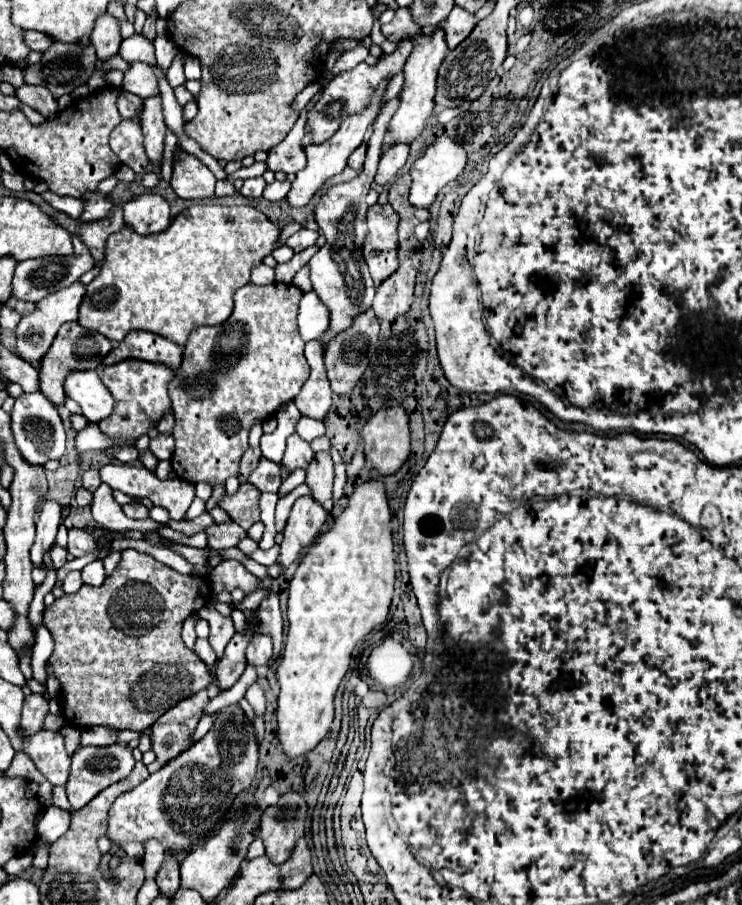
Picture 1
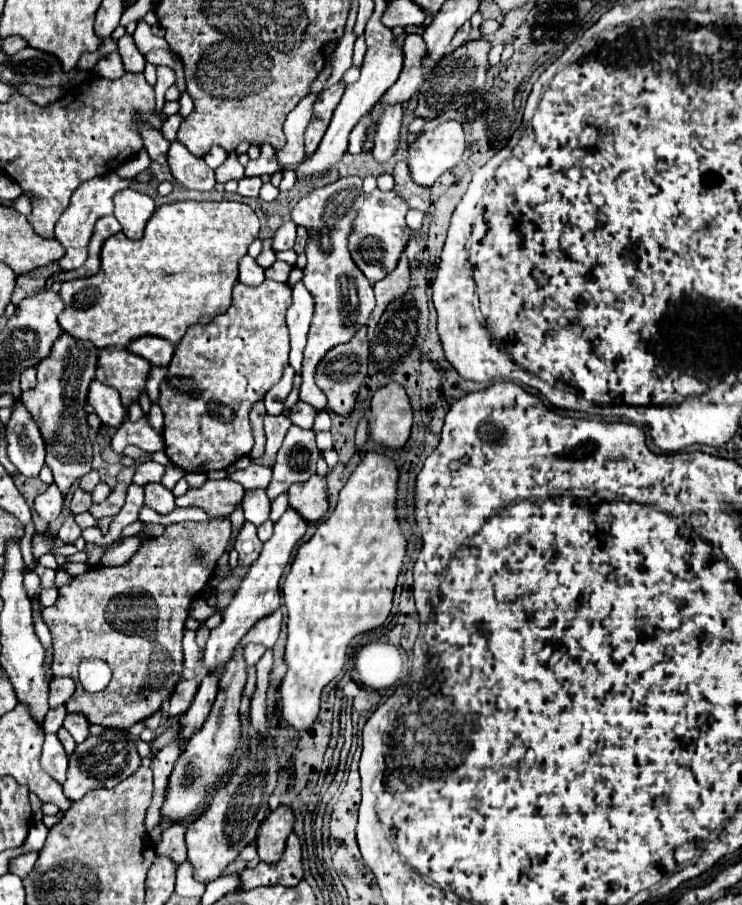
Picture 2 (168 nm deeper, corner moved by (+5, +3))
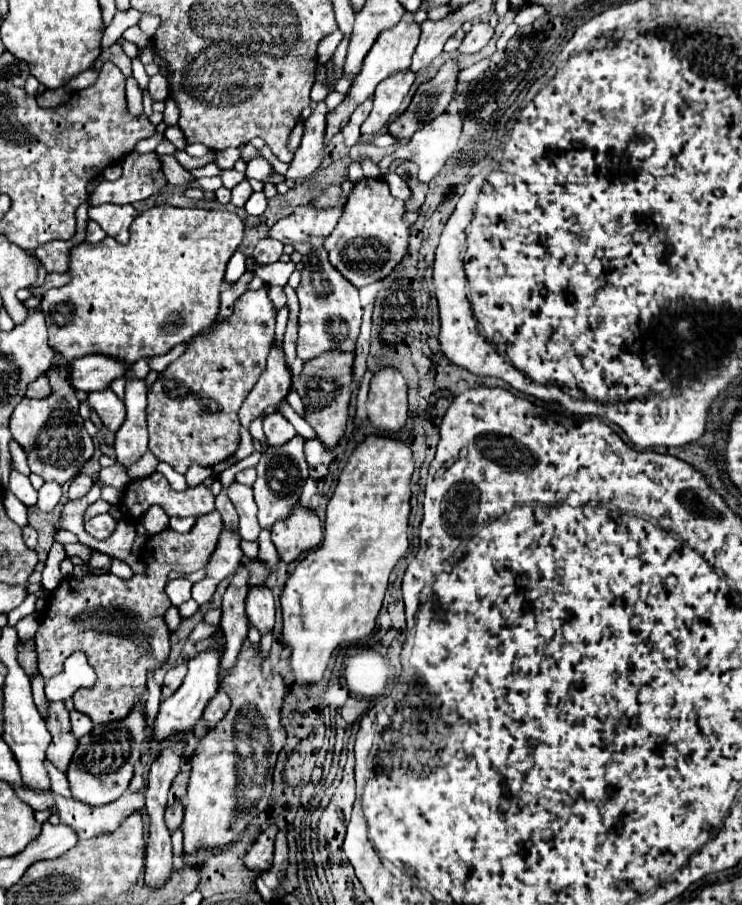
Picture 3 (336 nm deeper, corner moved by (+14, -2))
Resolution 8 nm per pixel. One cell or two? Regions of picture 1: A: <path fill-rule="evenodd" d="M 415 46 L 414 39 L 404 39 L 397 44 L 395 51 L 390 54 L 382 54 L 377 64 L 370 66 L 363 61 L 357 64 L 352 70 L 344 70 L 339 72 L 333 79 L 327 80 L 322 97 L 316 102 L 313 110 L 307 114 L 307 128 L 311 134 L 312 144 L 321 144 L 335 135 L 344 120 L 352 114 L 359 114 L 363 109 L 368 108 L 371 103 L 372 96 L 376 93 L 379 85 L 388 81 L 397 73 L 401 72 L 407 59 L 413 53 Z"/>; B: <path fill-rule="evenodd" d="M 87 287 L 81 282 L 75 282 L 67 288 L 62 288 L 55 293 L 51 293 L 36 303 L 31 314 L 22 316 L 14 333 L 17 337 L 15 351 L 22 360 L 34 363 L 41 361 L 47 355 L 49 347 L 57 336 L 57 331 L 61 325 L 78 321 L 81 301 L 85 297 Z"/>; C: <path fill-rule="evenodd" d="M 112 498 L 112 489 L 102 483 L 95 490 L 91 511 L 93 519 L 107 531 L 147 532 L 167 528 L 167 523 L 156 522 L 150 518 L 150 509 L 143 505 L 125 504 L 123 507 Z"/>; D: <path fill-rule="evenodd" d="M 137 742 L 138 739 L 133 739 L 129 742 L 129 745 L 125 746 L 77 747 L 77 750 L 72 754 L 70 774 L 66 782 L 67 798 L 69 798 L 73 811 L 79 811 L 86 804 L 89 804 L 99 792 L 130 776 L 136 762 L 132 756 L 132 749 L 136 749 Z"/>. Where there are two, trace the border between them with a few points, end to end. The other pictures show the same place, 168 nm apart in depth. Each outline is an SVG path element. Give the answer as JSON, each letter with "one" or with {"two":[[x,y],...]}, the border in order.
{"A":"one","B":"one","C":{"two":[[123,507],[121,510],[128,517],[149,518]]},"D":"one"}

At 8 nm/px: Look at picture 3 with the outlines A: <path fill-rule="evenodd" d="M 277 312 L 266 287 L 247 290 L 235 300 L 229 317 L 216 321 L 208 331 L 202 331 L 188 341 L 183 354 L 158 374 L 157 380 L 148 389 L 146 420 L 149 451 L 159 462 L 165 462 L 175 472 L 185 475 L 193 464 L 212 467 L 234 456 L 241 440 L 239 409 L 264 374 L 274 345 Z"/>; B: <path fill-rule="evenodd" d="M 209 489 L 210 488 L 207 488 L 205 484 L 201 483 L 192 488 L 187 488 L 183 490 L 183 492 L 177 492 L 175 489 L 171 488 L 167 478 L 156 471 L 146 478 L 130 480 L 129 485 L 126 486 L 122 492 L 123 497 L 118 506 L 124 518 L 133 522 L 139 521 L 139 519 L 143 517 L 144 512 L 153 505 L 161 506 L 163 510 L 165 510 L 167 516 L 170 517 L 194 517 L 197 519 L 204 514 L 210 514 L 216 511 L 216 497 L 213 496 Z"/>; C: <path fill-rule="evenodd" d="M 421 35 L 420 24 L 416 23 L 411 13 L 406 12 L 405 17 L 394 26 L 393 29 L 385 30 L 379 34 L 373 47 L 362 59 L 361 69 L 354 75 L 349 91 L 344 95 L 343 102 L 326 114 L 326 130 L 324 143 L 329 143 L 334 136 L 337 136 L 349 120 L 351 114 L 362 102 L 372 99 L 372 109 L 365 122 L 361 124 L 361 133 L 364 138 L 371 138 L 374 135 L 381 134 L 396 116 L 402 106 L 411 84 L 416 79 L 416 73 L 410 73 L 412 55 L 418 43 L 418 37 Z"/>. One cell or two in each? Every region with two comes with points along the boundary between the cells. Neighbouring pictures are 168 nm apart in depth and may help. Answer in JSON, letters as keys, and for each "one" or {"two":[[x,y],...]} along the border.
{"A":"one","B":"one","C":{"two":[[409,69],[403,69],[382,80],[375,87],[372,98]]}}

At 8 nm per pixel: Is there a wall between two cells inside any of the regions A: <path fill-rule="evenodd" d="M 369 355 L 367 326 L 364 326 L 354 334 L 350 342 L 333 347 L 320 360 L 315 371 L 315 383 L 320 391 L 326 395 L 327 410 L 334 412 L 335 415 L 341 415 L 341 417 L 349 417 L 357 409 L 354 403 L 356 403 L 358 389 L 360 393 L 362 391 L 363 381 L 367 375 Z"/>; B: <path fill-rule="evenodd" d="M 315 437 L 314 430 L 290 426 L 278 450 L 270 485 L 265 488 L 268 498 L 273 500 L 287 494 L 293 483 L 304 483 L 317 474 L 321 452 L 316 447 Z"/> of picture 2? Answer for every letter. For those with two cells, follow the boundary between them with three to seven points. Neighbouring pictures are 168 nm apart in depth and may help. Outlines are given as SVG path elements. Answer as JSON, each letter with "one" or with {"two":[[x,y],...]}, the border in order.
{"A":"one","B":"one"}

